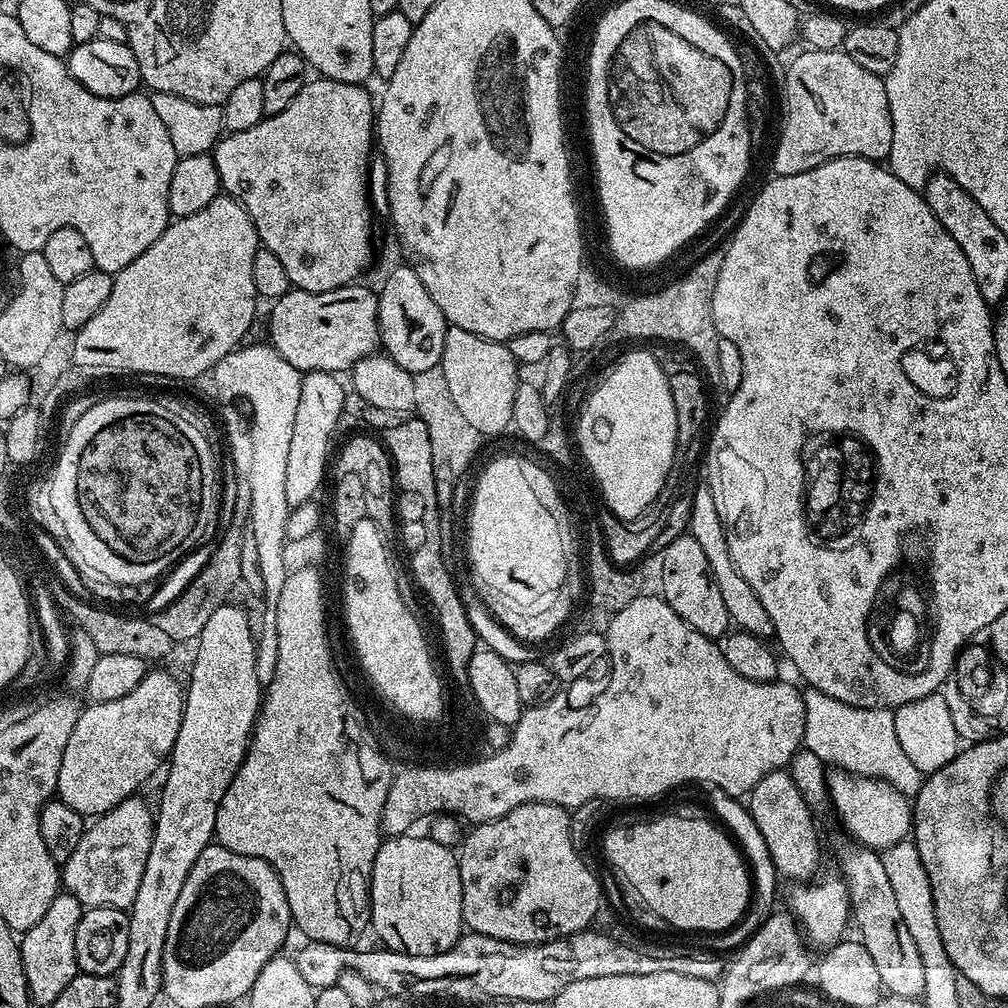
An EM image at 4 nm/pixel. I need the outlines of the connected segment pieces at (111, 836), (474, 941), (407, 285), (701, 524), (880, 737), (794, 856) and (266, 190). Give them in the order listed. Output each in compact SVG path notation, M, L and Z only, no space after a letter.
M139 795L129 796L114 810L105 816L97 816L85 827L82 842L78 842L78 850L70 854L70 858L62 866L62 884L71 896L89 908L122 908L129 909L134 902L134 894L138 894L138 882L142 882L142 870L146 870L146 854L150 854L152 841L152 825L154 812Z
M468 930L463 933L460 937L460 941L454 946L450 946L450 950L446 950L442 954L430 954L429 956L411 956L410 954L406 954L405 952L393 952L391 948L385 948L383 946L376 946L376 949L373 952L352 952L356 950L349 950L347 947L341 946L339 944L318 944L315 942L305 943L305 948L301 950L300 953L294 956L296 965L298 966L298 970L302 974L302 978L306 978L306 982L311 986L314 990L321 990L320 988L328 988L331 986L339 985L340 976L342 973L349 971L357 972L362 978L366 978L370 983L372 983L381 993L387 994L389 996L402 996L405 998L415 998L418 995L434 995L440 992L443 992L442 985L445 983L447 979L454 979L455 975L469 975L472 972L478 972L479 974L496 974L494 970L504 970L504 960L532 960L532 954L598 954L598 970L612 970L612 972L618 973L620 976L626 976L628 974L634 974L635 976L641 976L642 974L658 974L659 972L669 972L670 974L686 974L690 978L702 978L703 980L711 980L713 982L719 981L722 975L722 964L719 964L717 957L712 954L703 954L704 956L655 956L652 952L643 952L642 947L637 945L623 945L621 942L616 942L614 938L609 936L606 933L595 932L593 930L585 930L582 932L575 932L574 934L570 934L569 936L564 936L560 940L551 940L550 942L546 942L545 944L511 944L510 942L506 942L505 940L499 940L498 938L490 938L486 934L478 934L477 932Z
M401 266L394 269L385 278L384 285L378 288L376 324L380 328L383 351L398 362L402 370L415 374L439 365L450 325L442 310L438 310L438 302L430 298L426 286L422 286L422 278L418 278L412 268Z
M700 482L696 493L692 496L692 509L688 512L687 531L702 546L710 562L710 570L714 570L714 582L718 582L718 590L722 594L722 602L726 605L726 614L729 621L739 631L749 632L761 638L775 637L774 622L770 622L770 614L758 602L758 594L754 594L750 582L738 574L738 566L734 566L734 558L730 558L730 546L726 546L726 534L722 526L722 518L718 518L718 506L714 503L714 494L707 483Z
M805 687L804 705L806 706L806 726L804 727L803 747L809 752L818 754L825 762L833 760L837 769L852 772L855 776L869 776L875 780L886 780L905 794L914 794L920 789L922 773L910 758L906 758L898 734L894 734L894 718L887 708L859 708L846 702L838 702L838 698L830 698L830 694L822 694L816 688Z
M791 771L766 774L766 778L748 793L746 807L750 818L754 818L754 826L758 826L758 834L762 834L762 842L766 842L766 850L770 850L777 877L784 879L785 876L791 882L808 882L821 871L820 840L812 821L814 810L802 798L798 786L794 786Z
M309 79L308 83L302 86L302 90L298 90L294 102L286 106L286 110L273 116L265 115L264 120L258 122L258 126L250 126L250 130L245 132L228 132L221 135L211 153L218 166L221 189L233 198L238 197L254 222L261 245L271 250L278 258L278 262L282 262L292 288L301 288L307 292L329 292L335 288L347 288L361 279L360 275L367 270L368 263L372 260L374 209L368 198L368 169L374 156L374 96L372 100L371 94L366 89L367 87L359 84L347 84L337 80Z

